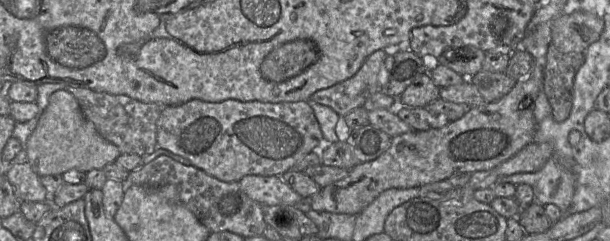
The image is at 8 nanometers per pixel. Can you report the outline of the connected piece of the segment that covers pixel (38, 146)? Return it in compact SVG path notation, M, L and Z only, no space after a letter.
M64 89L58 90L50 96L48 106L27 140L26 150L28 163L40 177L62 175L71 169L84 173L93 169L102 170L106 165L115 163L116 159L122 154L116 145L107 141L97 132L93 123L84 116L76 98Z

